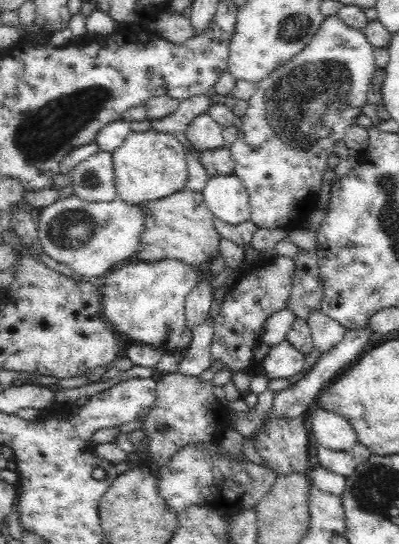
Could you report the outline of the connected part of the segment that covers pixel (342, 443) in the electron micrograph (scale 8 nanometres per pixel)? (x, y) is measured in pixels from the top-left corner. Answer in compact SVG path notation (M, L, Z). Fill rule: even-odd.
M317 409L311 415L311 426L319 446L333 453L349 452L357 443L355 431L341 416Z

